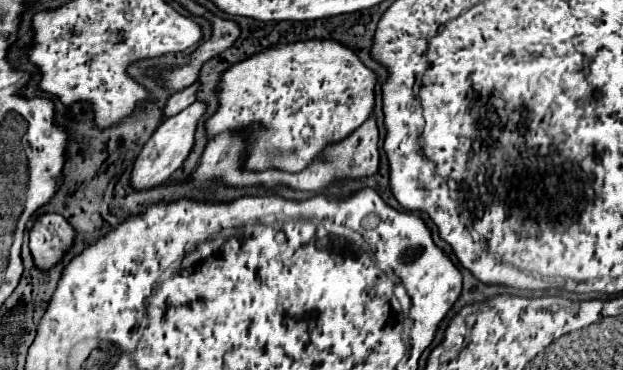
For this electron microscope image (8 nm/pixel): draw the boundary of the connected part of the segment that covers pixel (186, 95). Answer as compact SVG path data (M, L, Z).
M195 85L187 87L187 89L183 89L183 91L175 93L175 95L171 95L169 101L167 101L165 107L163 107L163 119L161 119L161 123L163 123L165 119L169 119L169 117L181 113L181 111L183 111L185 107L189 107L193 101L195 101Z

